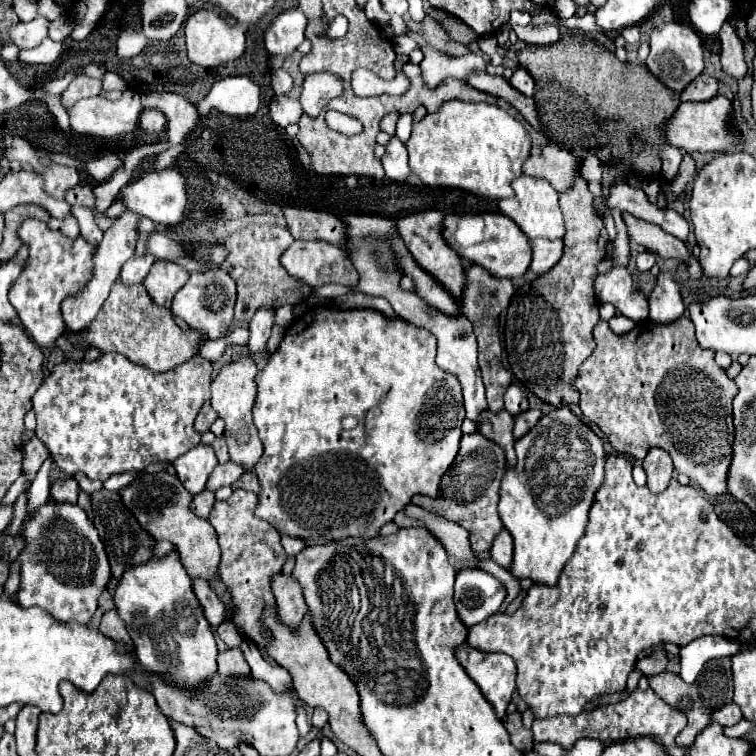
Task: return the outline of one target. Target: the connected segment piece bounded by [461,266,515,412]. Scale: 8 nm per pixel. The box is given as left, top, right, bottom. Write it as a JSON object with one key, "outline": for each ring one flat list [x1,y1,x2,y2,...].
{"outline":[[471,266,465,270,467,274,467,290,461,302,461,312,473,322,473,330,479,342,479,368,483,374,483,384,487,388,487,402,491,412,503,410,503,394,505,388,511,384,511,374,503,368,503,350,501,350,501,336,499,336,499,314,509,306,509,300,515,292,513,280,491,276,481,266]]}

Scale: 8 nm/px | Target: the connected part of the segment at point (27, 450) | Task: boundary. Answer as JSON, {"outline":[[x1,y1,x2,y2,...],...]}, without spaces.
{"outline":[[33,436,27,444,23,445,23,461,22,461,22,471,35,478,35,474,39,472,41,464,49,458,49,450,45,448,45,444,41,440,37,440,37,436]]}

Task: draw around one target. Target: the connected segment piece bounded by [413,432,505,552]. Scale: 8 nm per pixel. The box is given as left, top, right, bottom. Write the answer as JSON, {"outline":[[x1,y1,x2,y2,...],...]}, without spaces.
{"outline":[[473,432,461,438,459,454,449,470,455,470,455,478,445,478,439,498,433,500,425,496,415,496,413,502,429,512,435,512,447,520,461,524,469,532,471,548,475,552,487,552,491,548,493,538,503,528,503,522,497,512,497,502,499,502,501,478,505,474,505,452,495,442,487,440,479,432]]}

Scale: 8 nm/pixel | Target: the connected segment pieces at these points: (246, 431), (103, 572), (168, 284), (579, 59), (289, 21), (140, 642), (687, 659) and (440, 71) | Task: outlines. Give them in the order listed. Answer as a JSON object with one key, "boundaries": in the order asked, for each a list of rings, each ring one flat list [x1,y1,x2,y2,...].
{"boundaries":[[[241,354,237,360,223,364,219,374,211,382,211,406,217,410,219,418,225,420,225,440,229,446,231,460,241,464,247,472,251,472,255,468,257,460,263,454,263,444,259,440,257,428,251,418,251,408,253,408,255,394,257,394,255,376,257,376,255,358,249,354]],[[57,502,43,504,41,508,37,508,35,512,29,514,27,526,21,536,25,538,27,548,17,558,21,562,21,586,17,592,19,604,23,608,39,606,39,608,51,612,51,616,59,622,77,620,81,624,87,624,91,620,93,612,97,610,97,598,99,598,101,590,107,586,107,582,111,578,105,546,97,534,97,528,93,526,93,522,87,518,87,514,79,506,57,504]],[[157,260,143,280,143,286,147,288,151,300,163,308,171,308,171,300,179,288,189,280,189,272,181,268,179,264,173,264,169,260]],[[569,36,563,38,551,46,525,46,517,50,519,66,525,68,533,80,535,80,535,104,539,110,539,118,547,130,549,140,557,144,559,148,569,150,571,154,581,154,579,158,585,158,587,152,595,146,601,146,607,158,621,158,623,154,631,154,631,136,637,134,647,144,641,148,641,152,633,158,635,170,649,178,651,174,661,174,661,160,659,160,659,146,665,144,661,124,665,124,673,112,679,106,679,94,669,92,651,72,645,68,645,64,633,64,633,62,621,62,611,50,597,44,589,38]],[[301,6,283,10,265,30,265,48,273,56,291,56,297,46,305,40,307,18,301,12]],[[177,550,163,558,153,556,153,560,125,570,113,600,145,670,185,686,201,684,217,670,217,644]],[[723,636,697,638,697,640,693,640,681,648,681,672,679,672,679,676,691,684,697,680,697,676,701,674,703,666,709,660,733,656,737,650,739,650,739,644,735,640,729,640]],[[415,36,415,38,421,46,421,50,425,52,425,60,421,62,421,70,423,70,425,84,431,88,435,88,439,82,443,82,449,76,465,80,473,72,485,72,485,66,487,66,485,58,481,54,473,54,473,52,480,50,478,41,469,44,471,54,455,58,455,56,449,56,441,50,429,46,421,36]]]}

